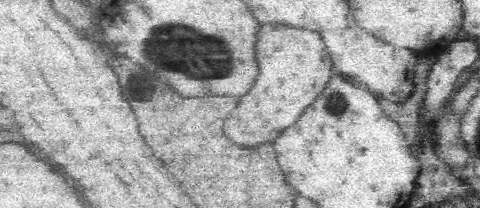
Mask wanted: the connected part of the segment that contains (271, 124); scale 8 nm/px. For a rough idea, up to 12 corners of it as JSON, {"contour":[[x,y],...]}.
{"contour":[[261,26],[259,74],[223,126],[273,142],[333,74],[317,32]]}

